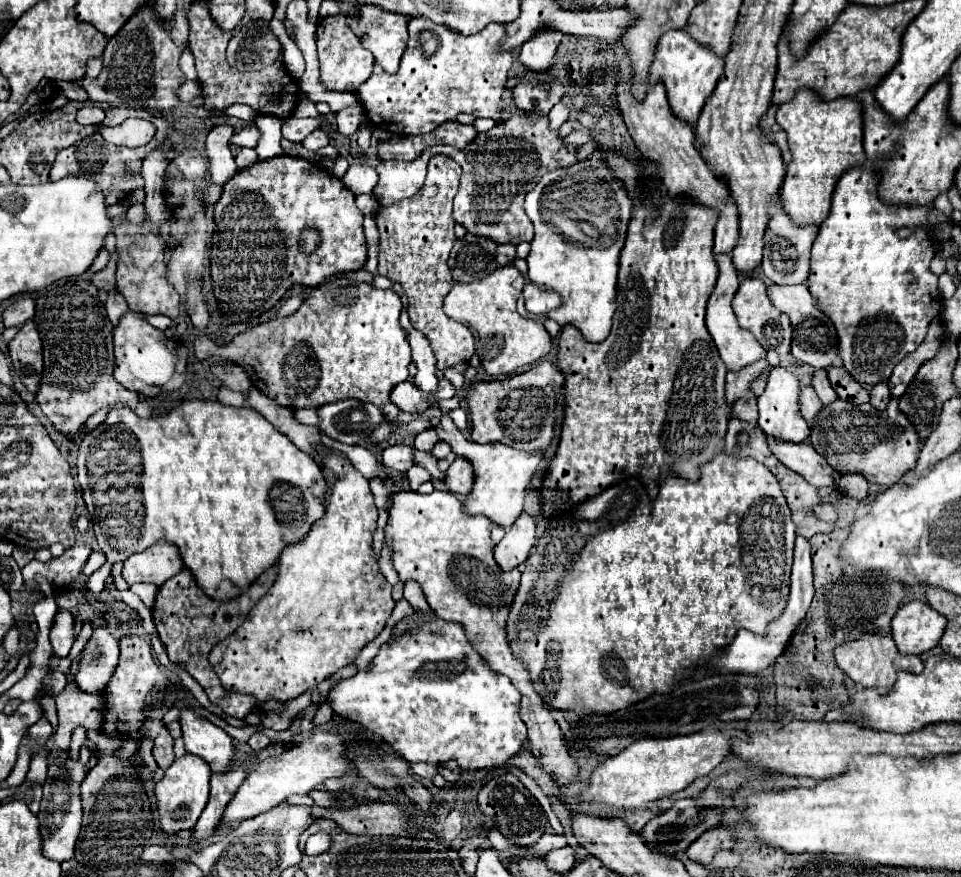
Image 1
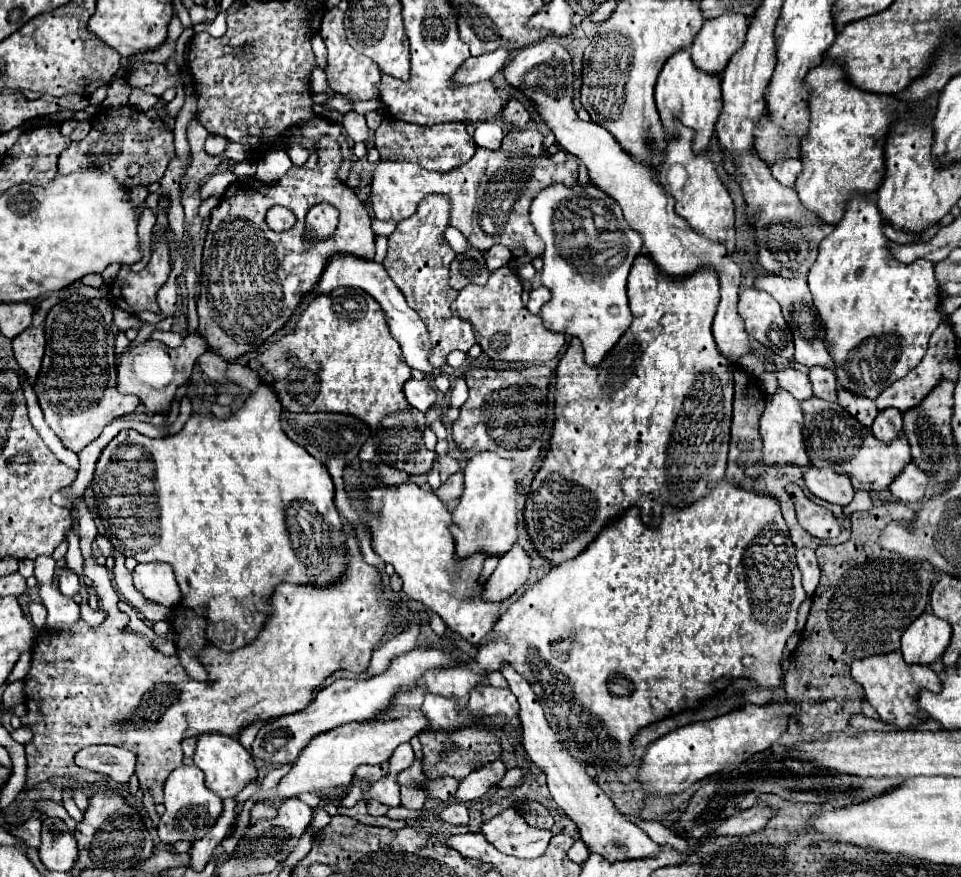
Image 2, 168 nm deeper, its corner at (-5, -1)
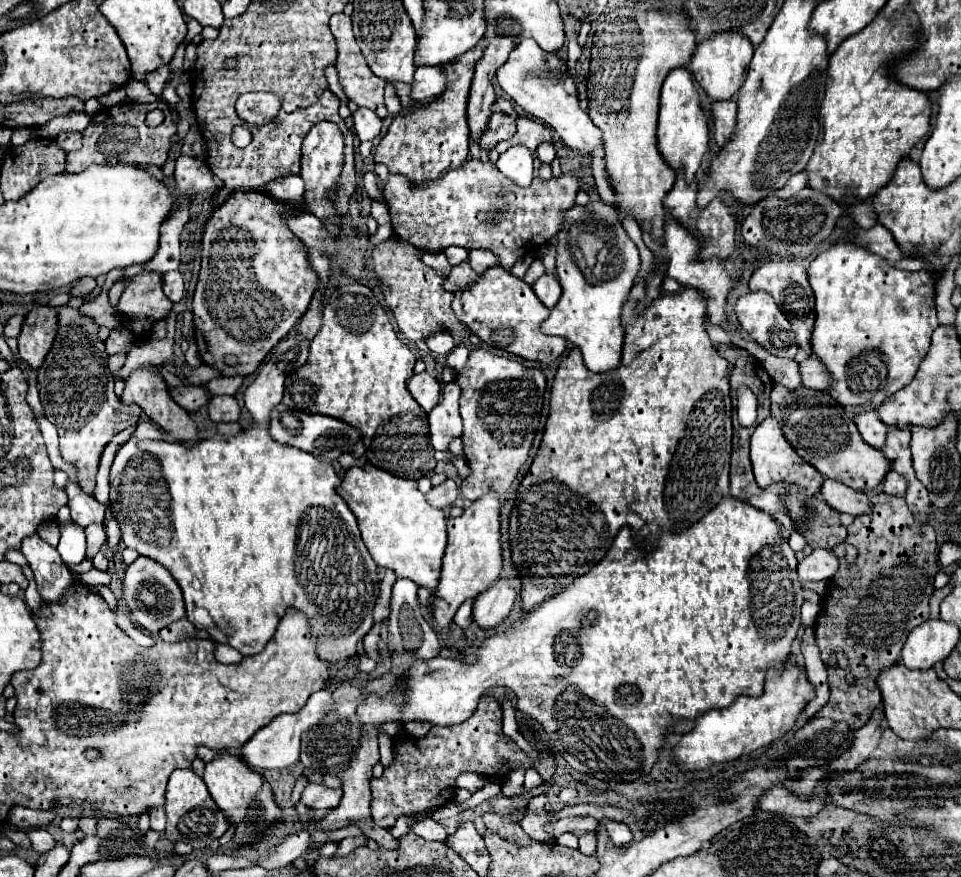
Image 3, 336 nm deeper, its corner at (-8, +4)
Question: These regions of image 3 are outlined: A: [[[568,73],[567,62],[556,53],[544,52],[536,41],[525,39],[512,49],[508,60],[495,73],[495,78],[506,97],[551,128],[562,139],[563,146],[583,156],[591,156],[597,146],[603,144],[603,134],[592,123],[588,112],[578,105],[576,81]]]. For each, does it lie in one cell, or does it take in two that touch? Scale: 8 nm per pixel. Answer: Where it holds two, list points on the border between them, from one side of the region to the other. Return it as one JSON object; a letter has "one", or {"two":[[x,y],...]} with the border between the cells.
{"A":"one"}

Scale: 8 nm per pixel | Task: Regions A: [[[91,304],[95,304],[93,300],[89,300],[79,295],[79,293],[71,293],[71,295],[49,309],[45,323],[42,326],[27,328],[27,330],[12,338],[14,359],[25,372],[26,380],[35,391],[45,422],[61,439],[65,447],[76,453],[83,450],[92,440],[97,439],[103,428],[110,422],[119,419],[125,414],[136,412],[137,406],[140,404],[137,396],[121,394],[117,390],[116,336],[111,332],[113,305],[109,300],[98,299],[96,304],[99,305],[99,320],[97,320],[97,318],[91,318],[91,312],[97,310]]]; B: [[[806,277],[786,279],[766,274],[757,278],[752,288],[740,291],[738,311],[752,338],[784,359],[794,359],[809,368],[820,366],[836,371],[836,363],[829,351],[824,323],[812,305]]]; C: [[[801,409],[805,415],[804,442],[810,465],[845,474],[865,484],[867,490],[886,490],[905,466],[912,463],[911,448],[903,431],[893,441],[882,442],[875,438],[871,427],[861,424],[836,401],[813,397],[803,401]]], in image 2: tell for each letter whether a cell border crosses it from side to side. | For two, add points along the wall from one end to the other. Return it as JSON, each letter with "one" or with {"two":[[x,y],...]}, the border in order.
{"A":{"two":[[42,326],[45,347],[39,372],[32,385]]},"B":{"two":[[754,287],[767,292],[780,306],[781,313],[792,336],[794,356]]},"C":"one"}

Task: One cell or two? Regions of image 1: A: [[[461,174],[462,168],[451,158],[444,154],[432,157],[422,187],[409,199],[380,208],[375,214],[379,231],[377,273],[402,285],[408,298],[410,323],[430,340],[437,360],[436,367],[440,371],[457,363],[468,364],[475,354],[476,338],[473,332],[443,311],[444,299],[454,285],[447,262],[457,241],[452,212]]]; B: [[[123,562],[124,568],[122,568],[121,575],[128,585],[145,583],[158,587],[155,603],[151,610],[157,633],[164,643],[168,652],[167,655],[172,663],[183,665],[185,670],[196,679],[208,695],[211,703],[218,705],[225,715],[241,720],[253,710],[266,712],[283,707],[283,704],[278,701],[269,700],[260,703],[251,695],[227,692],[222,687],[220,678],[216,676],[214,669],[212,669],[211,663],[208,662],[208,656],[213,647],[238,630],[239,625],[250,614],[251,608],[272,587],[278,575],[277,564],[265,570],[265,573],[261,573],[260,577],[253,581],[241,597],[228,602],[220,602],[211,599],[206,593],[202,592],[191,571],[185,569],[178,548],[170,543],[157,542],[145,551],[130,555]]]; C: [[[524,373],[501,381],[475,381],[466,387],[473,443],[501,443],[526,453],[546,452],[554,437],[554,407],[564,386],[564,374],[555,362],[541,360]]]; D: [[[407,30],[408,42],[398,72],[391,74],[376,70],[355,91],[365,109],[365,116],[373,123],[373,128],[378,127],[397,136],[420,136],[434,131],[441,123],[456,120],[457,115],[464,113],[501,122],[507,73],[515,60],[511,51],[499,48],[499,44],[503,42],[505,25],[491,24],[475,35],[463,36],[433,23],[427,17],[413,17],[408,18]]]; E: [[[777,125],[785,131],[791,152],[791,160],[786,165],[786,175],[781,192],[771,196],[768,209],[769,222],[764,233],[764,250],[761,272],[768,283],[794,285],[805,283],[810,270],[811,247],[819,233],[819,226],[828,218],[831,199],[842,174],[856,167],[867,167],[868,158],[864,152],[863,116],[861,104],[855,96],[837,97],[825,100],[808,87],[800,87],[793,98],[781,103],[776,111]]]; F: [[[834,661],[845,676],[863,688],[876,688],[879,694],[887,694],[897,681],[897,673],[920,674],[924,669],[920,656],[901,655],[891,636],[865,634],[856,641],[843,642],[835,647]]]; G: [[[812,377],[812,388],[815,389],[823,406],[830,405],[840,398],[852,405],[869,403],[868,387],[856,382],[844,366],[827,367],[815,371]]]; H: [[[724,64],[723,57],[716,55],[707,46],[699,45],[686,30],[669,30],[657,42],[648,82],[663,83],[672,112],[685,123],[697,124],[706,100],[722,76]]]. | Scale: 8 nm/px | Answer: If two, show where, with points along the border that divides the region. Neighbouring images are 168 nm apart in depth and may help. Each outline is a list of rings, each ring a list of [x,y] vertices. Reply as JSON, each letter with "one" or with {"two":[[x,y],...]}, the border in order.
{"A":"one","B":{"two":[[184,569],[182,568],[176,574],[170,576],[159,588]]},"C":"one","D":"one","E":{"two":[[781,192],[781,207],[794,222],[797,224],[811,223],[818,226]]},"F":"one","G":{"two":[[825,369],[827,379],[838,397]]},"H":"one"}

